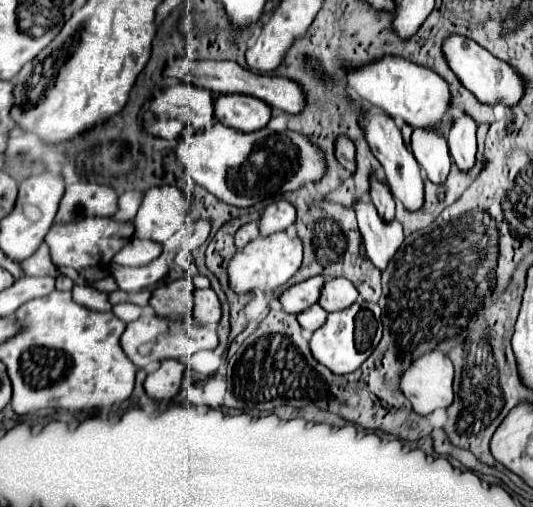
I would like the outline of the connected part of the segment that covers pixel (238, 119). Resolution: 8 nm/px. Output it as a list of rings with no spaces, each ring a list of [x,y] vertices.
[[[240,93],[216,95],[214,99],[216,121],[238,131],[256,131],[270,121],[270,107],[252,97]]]

